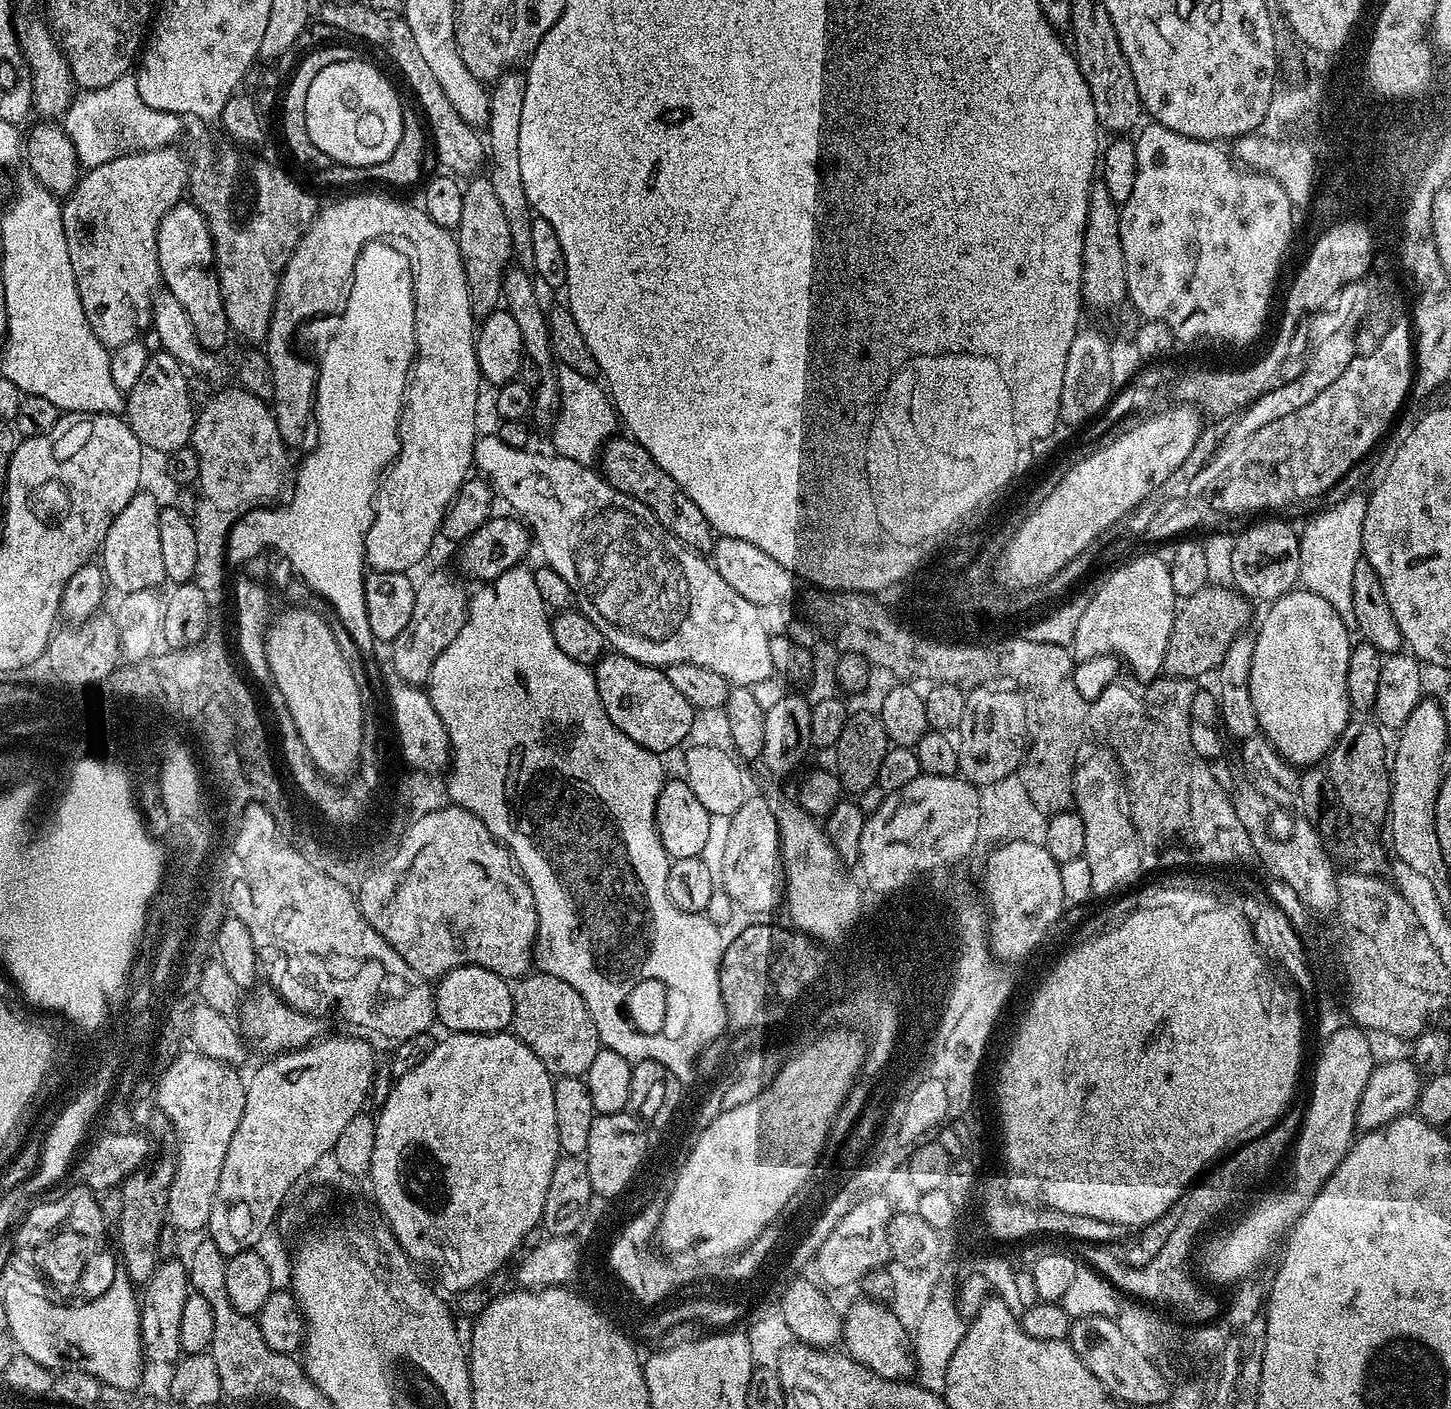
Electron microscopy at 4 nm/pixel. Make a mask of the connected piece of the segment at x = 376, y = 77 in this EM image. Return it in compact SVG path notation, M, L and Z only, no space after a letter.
M353 58L334 62L326 66L326 70L318 70L314 82L310 82L310 90L306 90L304 113L306 130L310 130L310 142L314 142L314 146L318 146L318 150L322 150L331 163L368 168L372 164L387 165L391 161L398 138L402 138L406 109L400 105L395 86L370 61Z

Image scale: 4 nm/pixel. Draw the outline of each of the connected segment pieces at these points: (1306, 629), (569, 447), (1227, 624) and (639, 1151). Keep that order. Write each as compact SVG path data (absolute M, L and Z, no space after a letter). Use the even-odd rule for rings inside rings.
M1307 590L1290 591L1279 600L1271 601L1269 608L1272 609L1265 614L1260 629L1254 632L1256 645L1248 679L1256 724L1275 748L1317 748L1321 754L1327 754L1336 745L1336 739L1350 719L1346 677L1354 640L1348 637L1349 625L1330 602Z
M564 365L557 367L558 372L558 386L559 386L559 406L560 410L557 415L555 424L558 429L566 430L566 432L556 432L552 436L554 442L555 453L560 456L569 457L574 461L578 461L580 464L591 465L594 461L593 458L599 455L599 452L603 449L611 437L611 430L615 424L618 424L618 414L607 394L607 391L603 388L603 385L596 381L593 377L584 376L576 370Z
M1207 584L1202 590L1183 597L1177 603L1175 620L1171 626L1170 641L1167 643L1166 654L1163 658L1162 672L1165 677L1168 675L1174 678L1198 678L1207 673L1209 675L1219 668L1231 642L1236 636L1241 635L1245 629L1243 627L1252 616L1251 603L1235 589L1228 588Z
M631 1111L593 1115L590 1138L584 1156L588 1161L588 1174L593 1193L616 1193L624 1182L636 1176L636 1171L649 1155L649 1137L640 1129L641 1121Z

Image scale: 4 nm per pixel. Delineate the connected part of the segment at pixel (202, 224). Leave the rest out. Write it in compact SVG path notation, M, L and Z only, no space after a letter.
M181 200L163 215L161 224L161 281L176 300L176 306L185 311L188 317L192 314L192 304L196 304L196 296L204 292L220 292L220 282L213 269L215 256L213 240L204 215L195 204Z

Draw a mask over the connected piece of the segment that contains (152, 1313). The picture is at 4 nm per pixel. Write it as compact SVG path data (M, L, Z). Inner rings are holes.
M161 1259L146 1281L145 1292L142 1292L140 1305L140 1338L142 1352L156 1364L172 1366L181 1359L178 1329L182 1323L182 1306L186 1306L186 1298L190 1295L188 1270L183 1259Z

